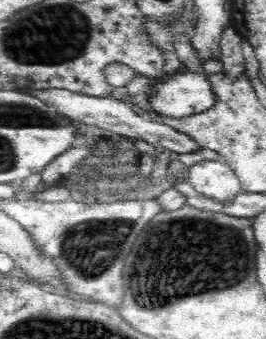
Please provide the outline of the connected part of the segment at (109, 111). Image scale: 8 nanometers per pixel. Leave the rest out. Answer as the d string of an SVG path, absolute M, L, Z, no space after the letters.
M51 88L49 90L21 90L27 92L38 99L41 99L45 104L52 107L57 107L59 114L68 117L73 122L82 123L85 125L96 126L107 131L117 133L118 135L138 139L145 144L160 149L167 149L180 154L194 153L199 151L199 144L193 138L183 132L177 132L158 121L151 121L145 116L140 116L133 111L133 105L129 101L122 101L115 97L95 97L85 94L71 92L59 88Z

